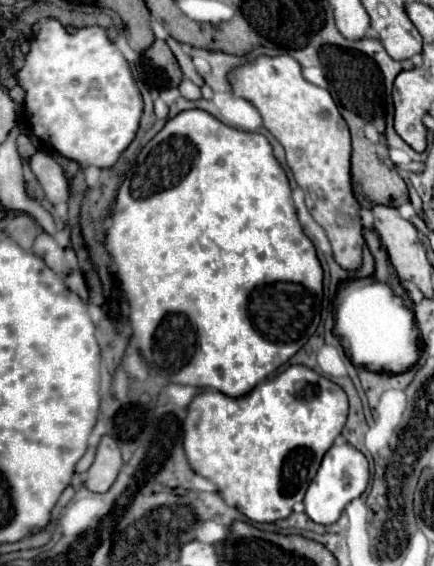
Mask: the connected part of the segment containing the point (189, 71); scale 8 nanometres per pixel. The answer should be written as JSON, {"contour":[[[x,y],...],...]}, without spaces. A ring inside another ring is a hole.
{"contour":[[[167,39],[167,45],[171,47],[171,51],[173,51],[173,55],[177,57],[177,61],[179,61],[179,67],[181,67],[181,71],[183,71],[183,77],[187,77],[187,79],[191,79],[193,83],[197,83],[199,87],[203,85],[203,79],[199,77],[199,73],[195,71],[195,67],[193,67],[193,63],[191,63],[191,59],[187,57],[187,53],[181,49],[181,45],[175,41],[175,39]]]}

